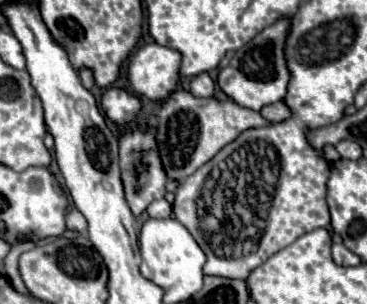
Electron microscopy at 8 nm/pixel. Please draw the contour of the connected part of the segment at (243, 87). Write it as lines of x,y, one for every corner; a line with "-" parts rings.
280,17
274,25
266,27
250,43
238,49
232,61
228,63
228,67
224,67
218,73
220,89
238,105
248,107
252,111
260,111
262,107
282,101
286,97
288,83
290,83
290,69
286,61
286,41
288,41
290,27
292,27
292,19

